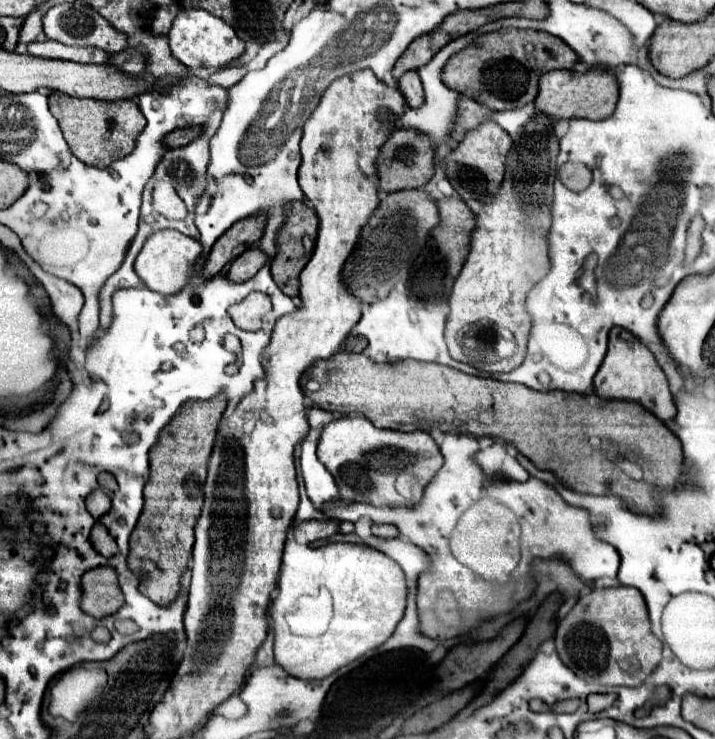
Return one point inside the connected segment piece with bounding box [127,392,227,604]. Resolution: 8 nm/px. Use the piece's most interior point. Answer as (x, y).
(160, 545)

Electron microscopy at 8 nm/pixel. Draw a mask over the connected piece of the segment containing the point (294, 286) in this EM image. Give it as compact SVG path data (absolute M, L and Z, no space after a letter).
M291 202L291 206L285 206L285 222L277 232L277 254L271 260L271 276L275 284L287 294L287 296L297 296L299 294L299 272L303 266L309 262L313 248L315 248L315 238L317 238L317 216L313 208L309 208L305 202Z

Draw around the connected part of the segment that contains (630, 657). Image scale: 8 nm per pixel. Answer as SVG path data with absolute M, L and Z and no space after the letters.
M631 586L595 588L581 596L573 610L559 622L555 644L561 662L579 678L609 686L641 686L661 656L661 652L643 654L643 644L661 642L651 632L643 594Z

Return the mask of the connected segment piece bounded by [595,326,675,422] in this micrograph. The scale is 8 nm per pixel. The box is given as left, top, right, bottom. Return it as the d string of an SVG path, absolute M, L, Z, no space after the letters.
M615 326L609 332L609 350L595 374L595 392L601 398L623 398L623 400L639 402L643 408L651 410L663 422L669 422L675 418L673 396L669 392L667 378L659 368L655 356L635 336L631 336L627 330L619 326Z

